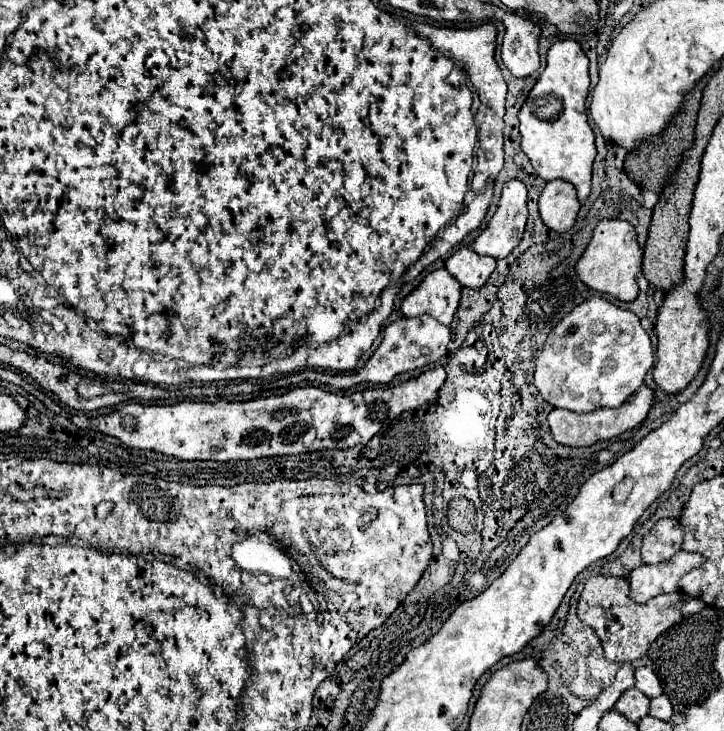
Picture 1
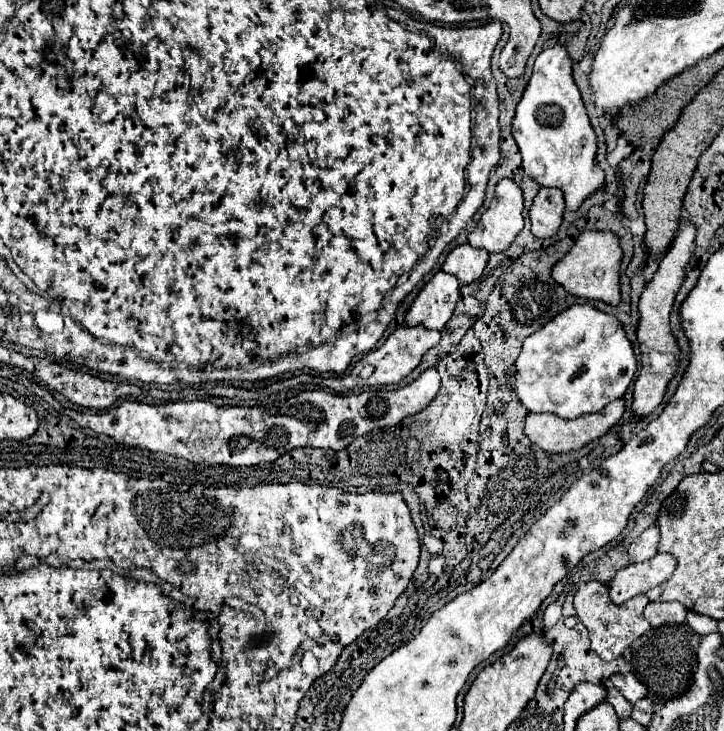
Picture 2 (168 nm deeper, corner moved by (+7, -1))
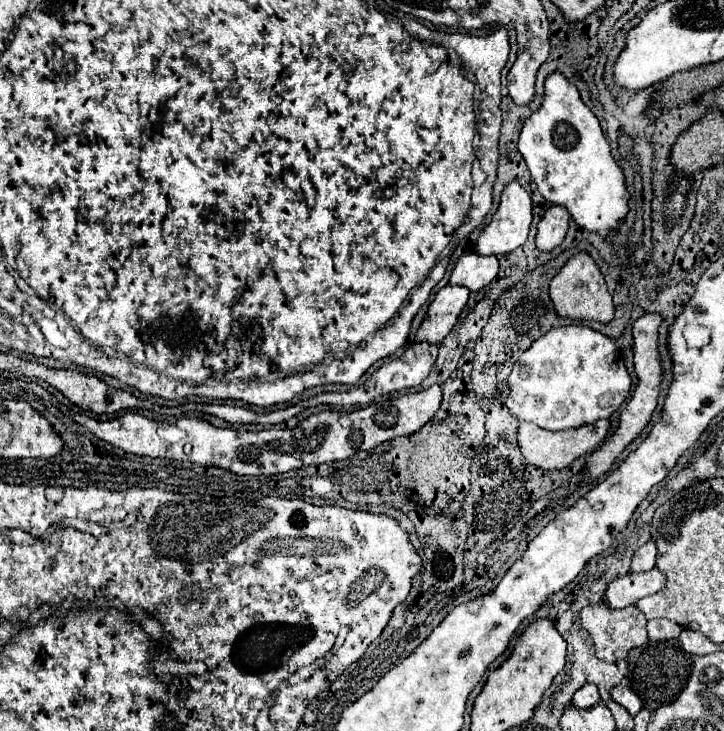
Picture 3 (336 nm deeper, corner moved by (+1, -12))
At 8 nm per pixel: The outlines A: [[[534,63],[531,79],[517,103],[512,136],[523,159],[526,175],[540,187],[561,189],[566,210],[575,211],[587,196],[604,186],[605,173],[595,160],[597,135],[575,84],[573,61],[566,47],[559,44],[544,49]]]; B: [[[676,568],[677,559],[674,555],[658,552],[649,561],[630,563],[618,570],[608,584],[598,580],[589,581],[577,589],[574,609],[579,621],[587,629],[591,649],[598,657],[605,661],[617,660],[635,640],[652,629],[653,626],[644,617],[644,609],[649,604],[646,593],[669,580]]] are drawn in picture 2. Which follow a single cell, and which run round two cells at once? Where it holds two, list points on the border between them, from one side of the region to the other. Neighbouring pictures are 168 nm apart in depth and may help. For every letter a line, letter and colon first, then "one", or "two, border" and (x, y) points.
A: one
B: two, border (608, 584), (608, 596), (617, 604), (625, 602), (636, 594), (645, 594)

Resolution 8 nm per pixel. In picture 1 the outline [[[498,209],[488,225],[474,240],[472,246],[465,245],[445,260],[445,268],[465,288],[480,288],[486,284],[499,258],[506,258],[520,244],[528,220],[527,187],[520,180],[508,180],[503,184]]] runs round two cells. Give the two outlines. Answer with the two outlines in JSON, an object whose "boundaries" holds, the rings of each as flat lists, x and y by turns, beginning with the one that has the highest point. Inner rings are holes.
{"boundaries":[[[520,180,503,184,498,209,474,240,476,254,506,258,520,244,528,220,527,187]],[[470,245,462,246,445,260,445,268,465,288,480,288,486,284,494,269,497,258,476,254]]]}

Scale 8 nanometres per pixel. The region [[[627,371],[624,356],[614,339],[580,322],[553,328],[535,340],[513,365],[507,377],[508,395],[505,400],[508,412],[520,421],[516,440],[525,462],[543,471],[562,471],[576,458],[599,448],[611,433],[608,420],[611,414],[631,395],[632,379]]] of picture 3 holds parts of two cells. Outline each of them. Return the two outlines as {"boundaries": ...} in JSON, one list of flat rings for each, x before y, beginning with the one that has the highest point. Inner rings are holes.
{"boundaries":[[[580,322,553,328,535,340,513,365,507,377,508,395,505,406,515,419,536,424,544,430,561,431,593,424,601,419,609,419,613,412,628,401,632,379,627,371,624,356,611,337]],[[601,419,593,424,570,428,569,430,551,431,539,428,536,424,520,422,517,427,516,440,525,462,543,471,566,470,576,458,590,454,599,448,611,433,610,420]]]}

